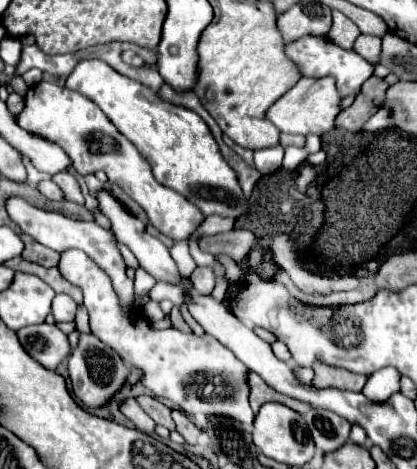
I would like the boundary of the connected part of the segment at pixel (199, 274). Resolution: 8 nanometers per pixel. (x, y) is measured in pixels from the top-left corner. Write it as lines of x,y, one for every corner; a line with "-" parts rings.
196,268
194,270
194,286
200,294
210,294
214,288
214,274
210,268

